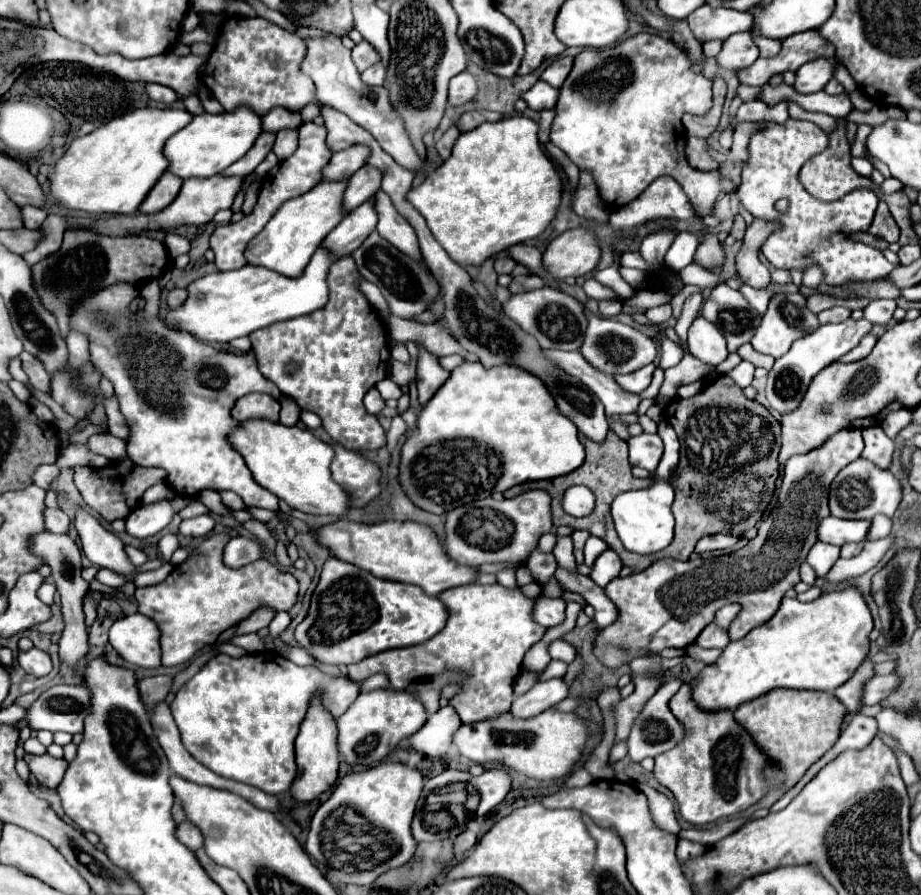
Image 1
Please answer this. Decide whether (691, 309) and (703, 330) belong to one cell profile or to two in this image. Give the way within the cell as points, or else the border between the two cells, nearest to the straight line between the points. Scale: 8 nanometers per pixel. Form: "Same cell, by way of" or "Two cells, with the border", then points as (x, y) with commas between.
Two cells, with the border (690, 354), (687, 345), (688, 330), (693, 321), (700, 316)

